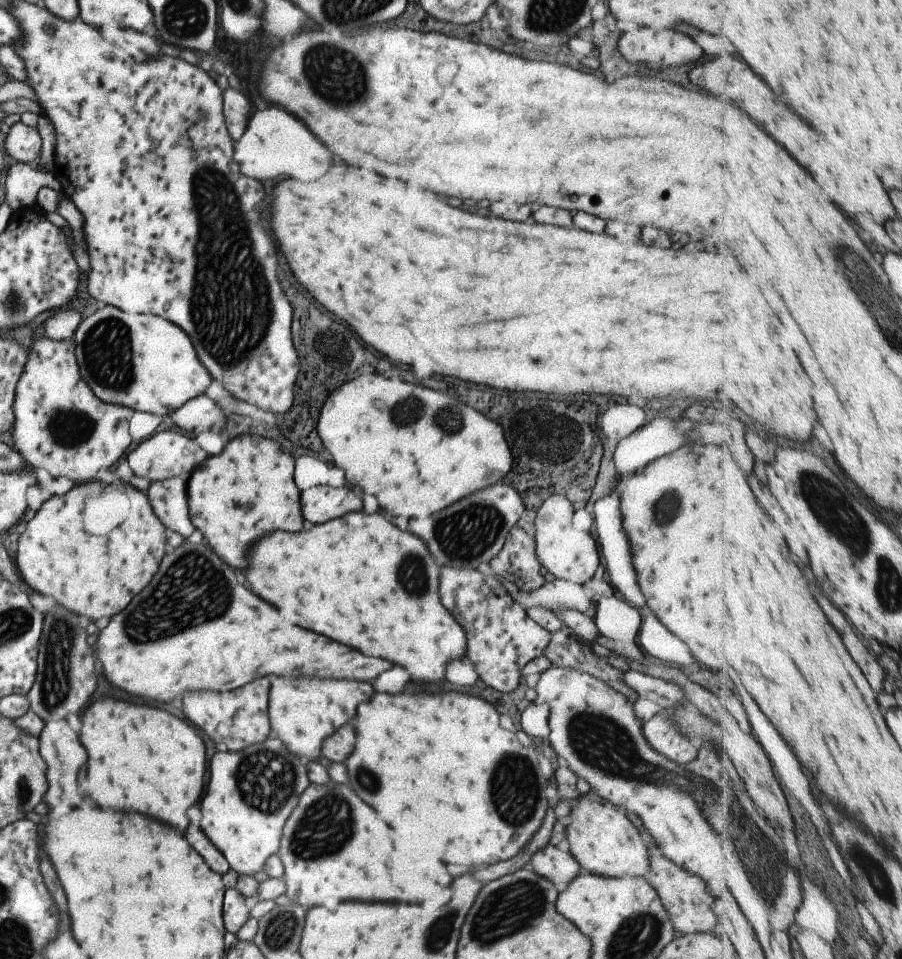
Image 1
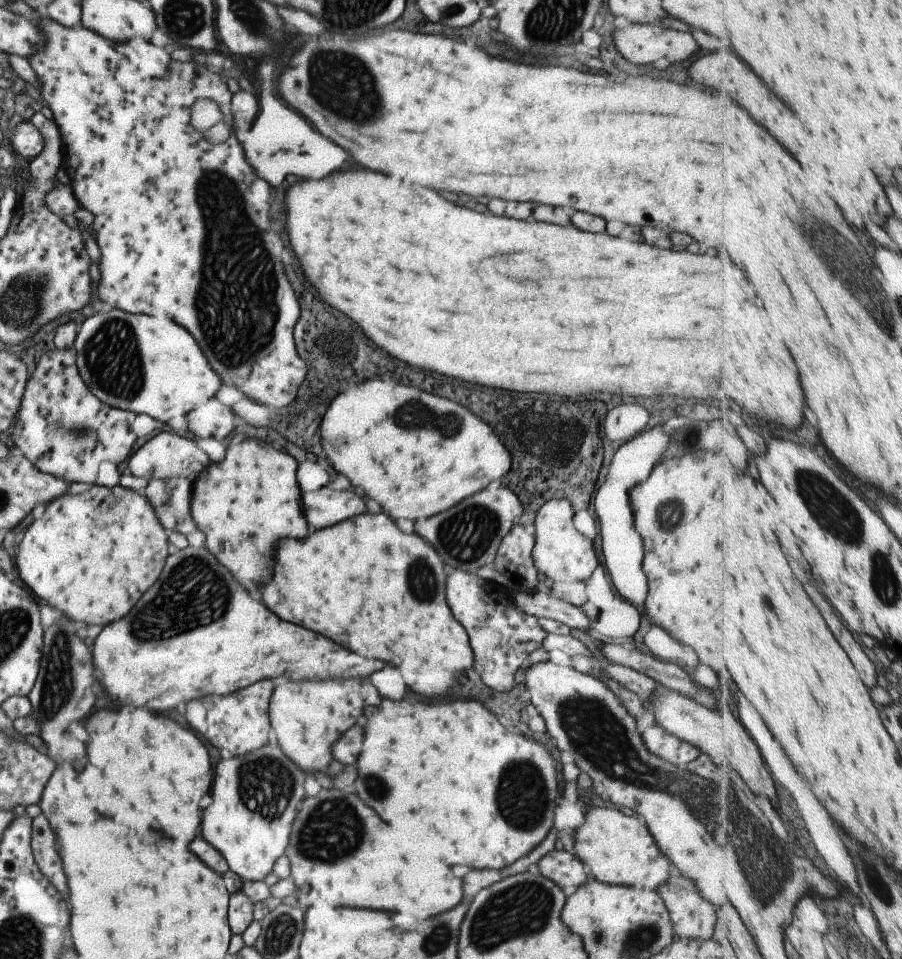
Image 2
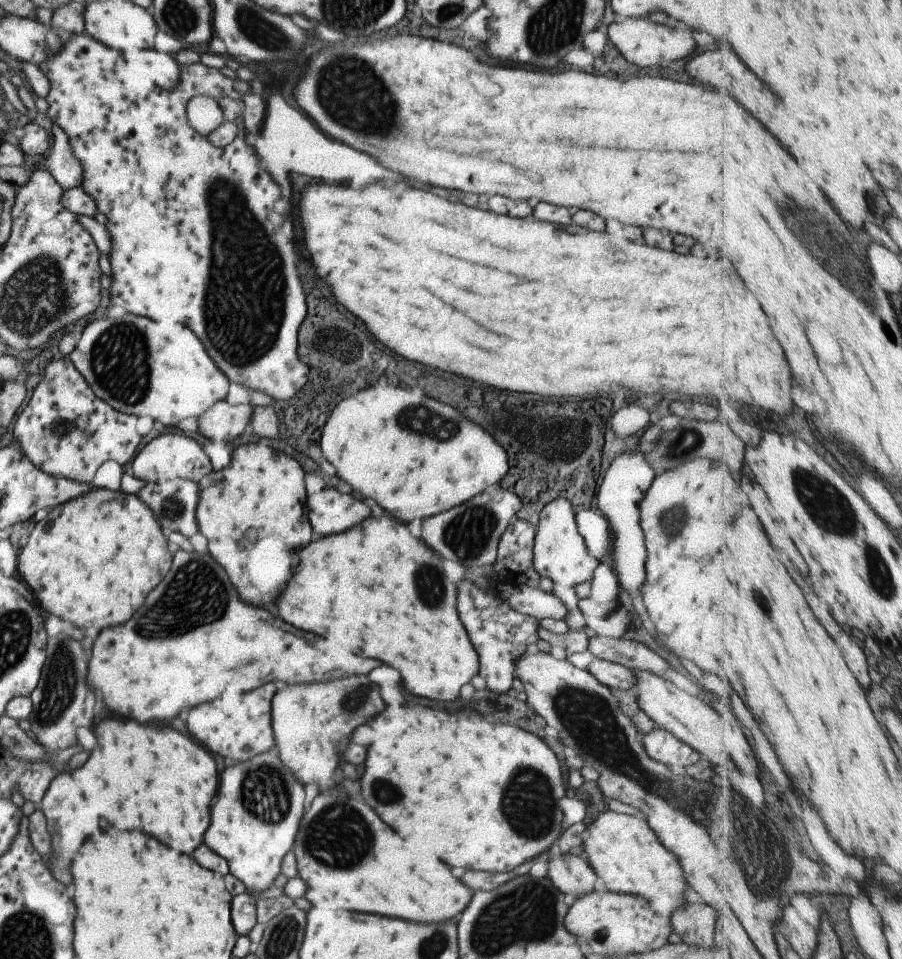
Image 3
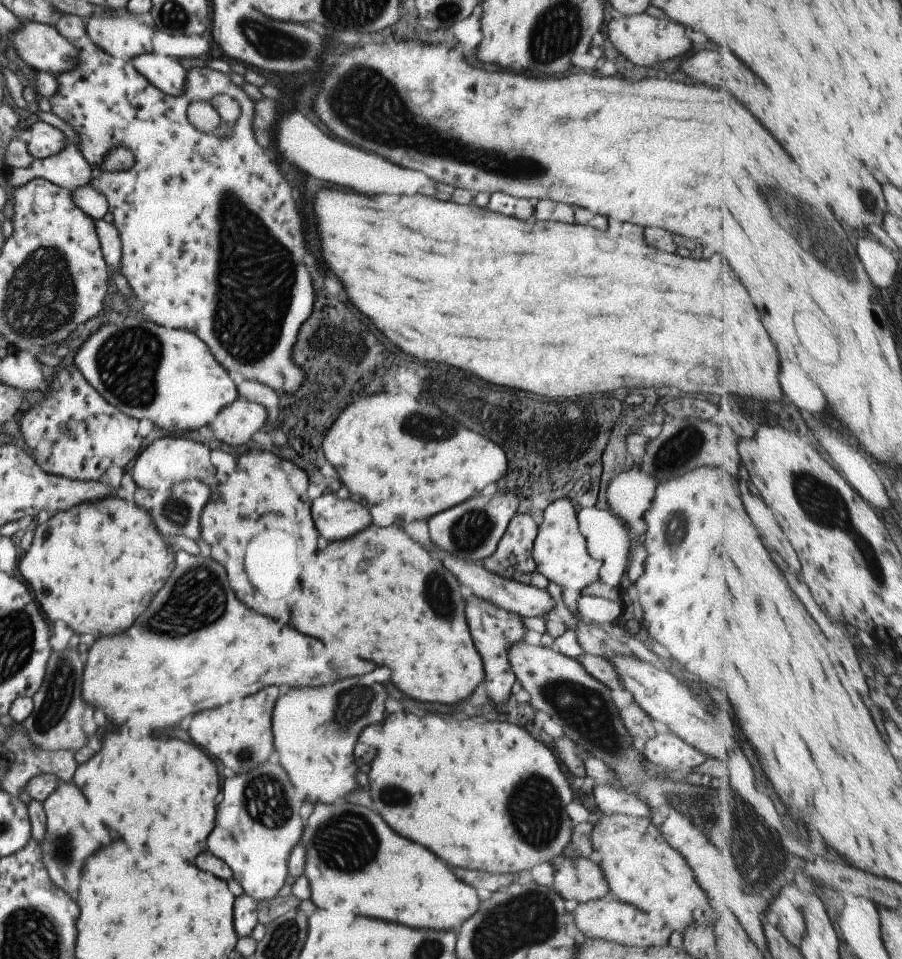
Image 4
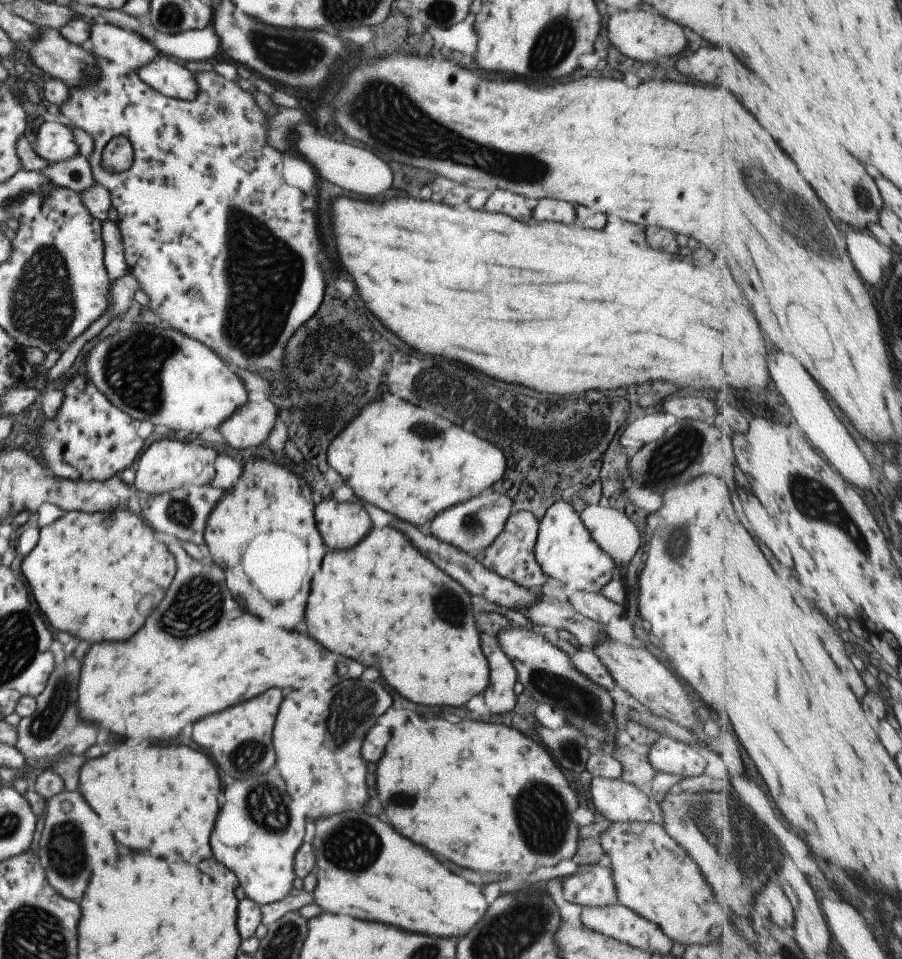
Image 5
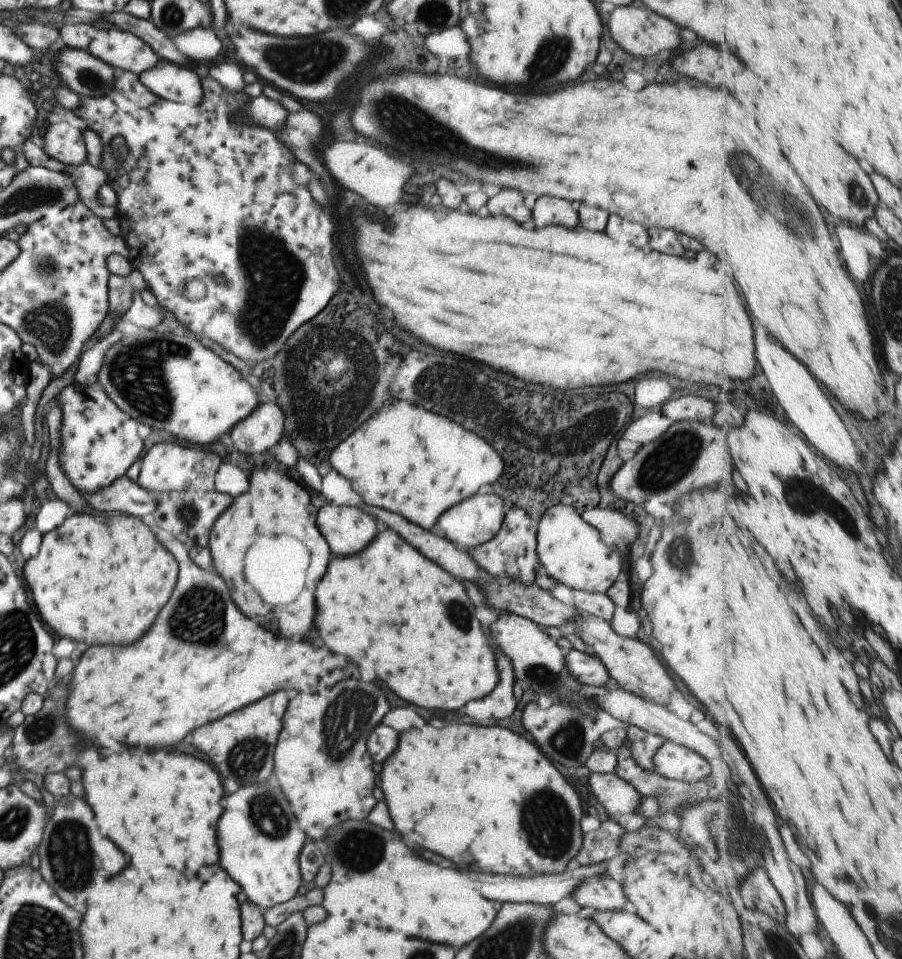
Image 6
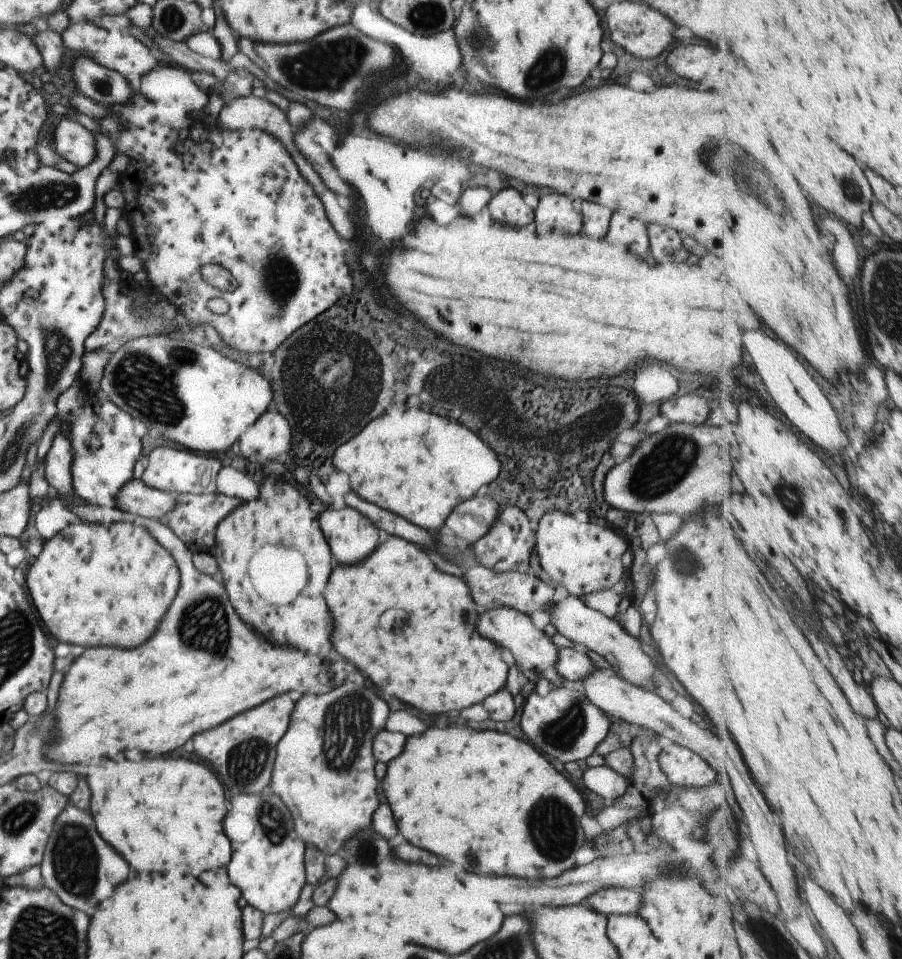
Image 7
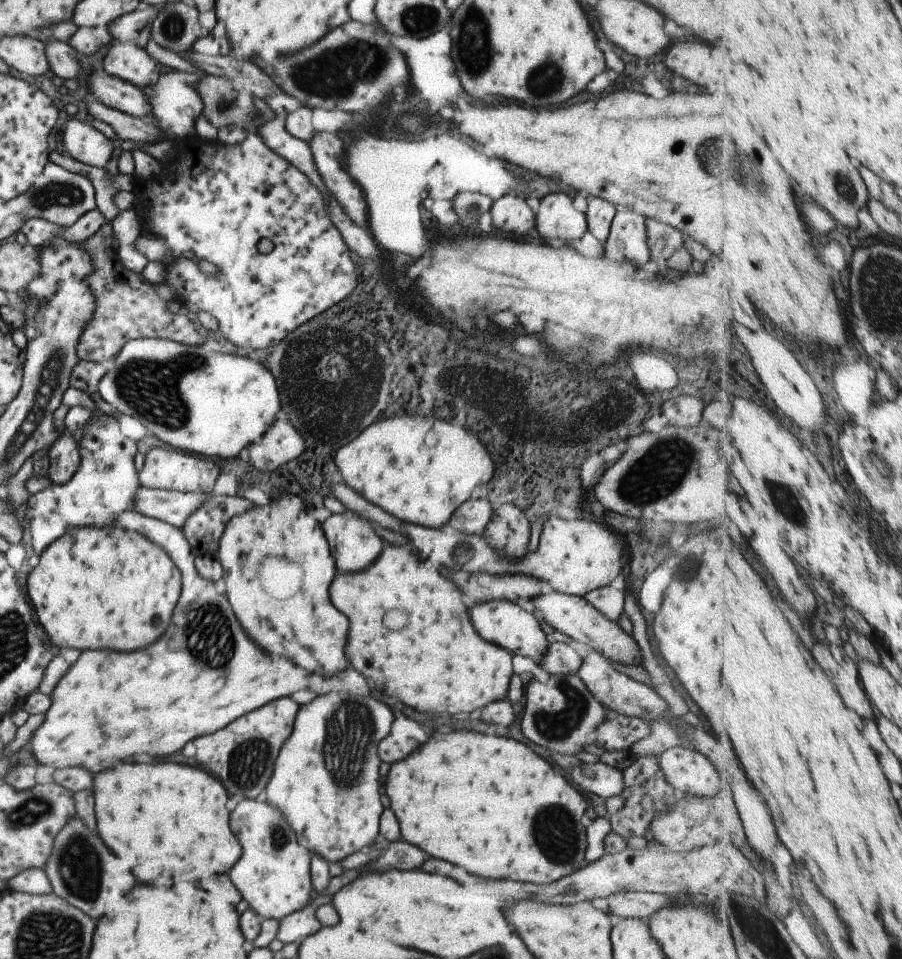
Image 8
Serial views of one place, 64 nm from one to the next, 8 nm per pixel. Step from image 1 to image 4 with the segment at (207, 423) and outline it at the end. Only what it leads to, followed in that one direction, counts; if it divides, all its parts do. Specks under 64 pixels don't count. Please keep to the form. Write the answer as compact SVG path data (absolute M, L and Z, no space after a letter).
M246 399L235 401L232 404L228 404L226 408L222 408L210 422L208 422L208 428L210 430L214 430L216 432L216 436L218 436L218 440L222 440L222 442L226 442L226 444L230 444L230 446L244 446L244 444L248 444L250 440L252 440L252 436L254 434L258 434L260 430L265 430L265 427L268 426L267 421L274 421L268 420L268 412L266 412L266 408L264 406L260 406L260 404L254 404L254 402L248 402Z

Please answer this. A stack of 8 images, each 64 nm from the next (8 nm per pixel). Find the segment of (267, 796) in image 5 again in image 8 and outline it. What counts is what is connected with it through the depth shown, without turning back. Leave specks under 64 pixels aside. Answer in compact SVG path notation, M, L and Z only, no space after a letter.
M240 800L232 818L232 830L238 834L236 838L242 844L242 856L232 866L230 878L244 900L248 902L261 919L274 918L279 922L285 916L302 910L312 900L312 876L310 876L311 853L304 850L292 832L292 828L284 822L284 818L266 802L258 800Z

